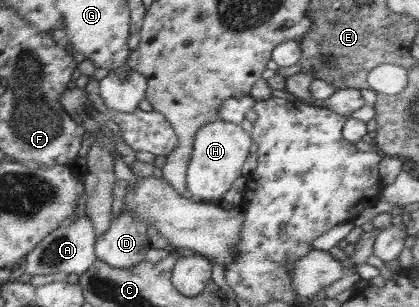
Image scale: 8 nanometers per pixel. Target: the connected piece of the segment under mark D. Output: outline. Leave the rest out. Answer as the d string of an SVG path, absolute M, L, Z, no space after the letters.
M124 206L121 213L112 218L108 232L95 238L95 255L102 262L118 269L135 266L146 258L151 248L148 226L136 220L134 214Z

